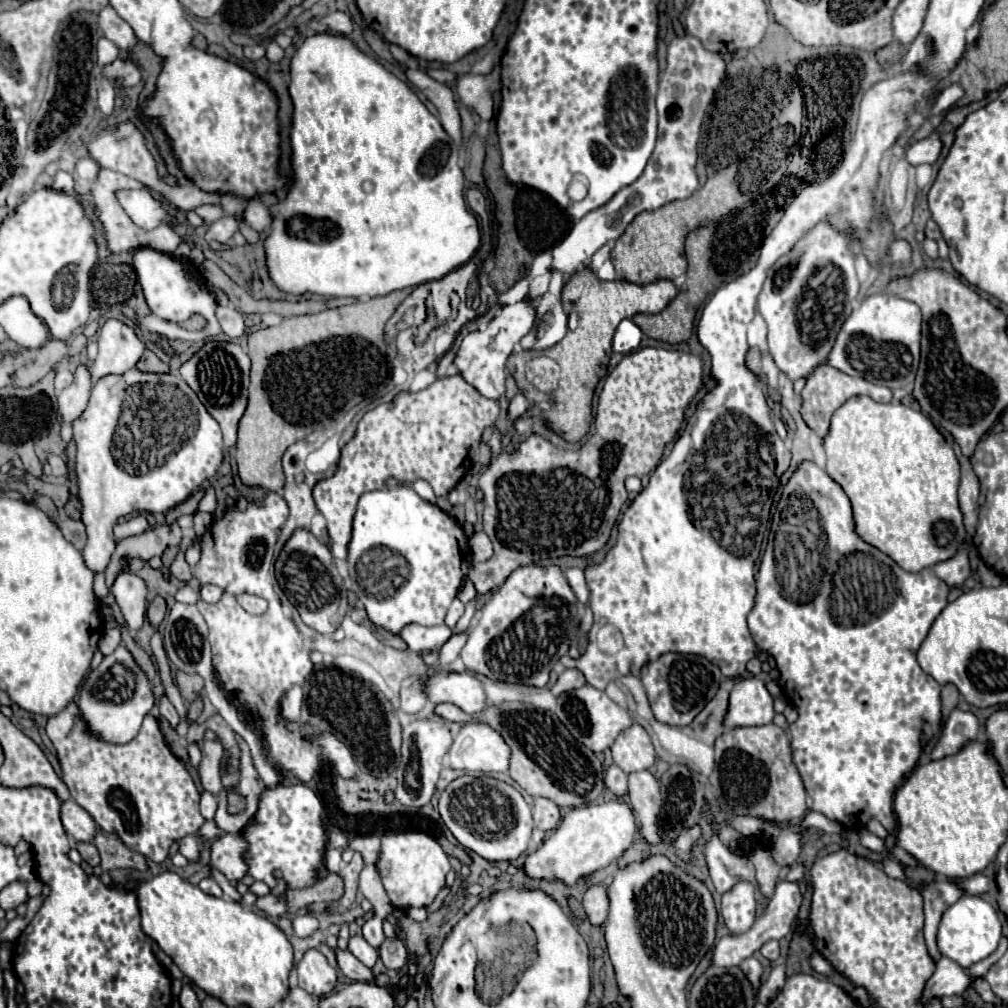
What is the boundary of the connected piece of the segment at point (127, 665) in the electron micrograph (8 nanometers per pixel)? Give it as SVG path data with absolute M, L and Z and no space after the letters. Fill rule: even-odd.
M119 645L111 655L103 659L97 669L89 673L89 679L83 681L77 703L93 733L109 743L129 743L133 737L137 737L145 715L151 713L155 697L145 671L135 663L127 647Z

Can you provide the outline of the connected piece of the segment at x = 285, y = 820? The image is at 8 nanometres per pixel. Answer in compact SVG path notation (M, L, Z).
M279 785L277 789L265 789L259 801L257 823L247 827L243 833L249 841L247 863L249 875L257 881L265 881L269 887L275 887L279 881L285 881L289 887L309 887L317 881L317 871L323 867L325 853L325 827L323 827L323 805L319 797L307 785Z

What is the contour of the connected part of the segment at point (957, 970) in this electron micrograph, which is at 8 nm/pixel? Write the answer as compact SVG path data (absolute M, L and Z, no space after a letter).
M941 957L937 961L937 969L931 975L931 979L925 983L925 989L921 993L919 1003L927 1005L929 999L933 997L943 997L943 995L959 995L971 985L971 979L965 969L961 969L955 961Z

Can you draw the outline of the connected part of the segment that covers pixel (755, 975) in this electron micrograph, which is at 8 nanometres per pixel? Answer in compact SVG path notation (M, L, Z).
M747 957L745 961L741 961L739 969L749 977L749 981L753 983L753 987L759 987L759 981L761 981L761 963L755 959L755 957Z

